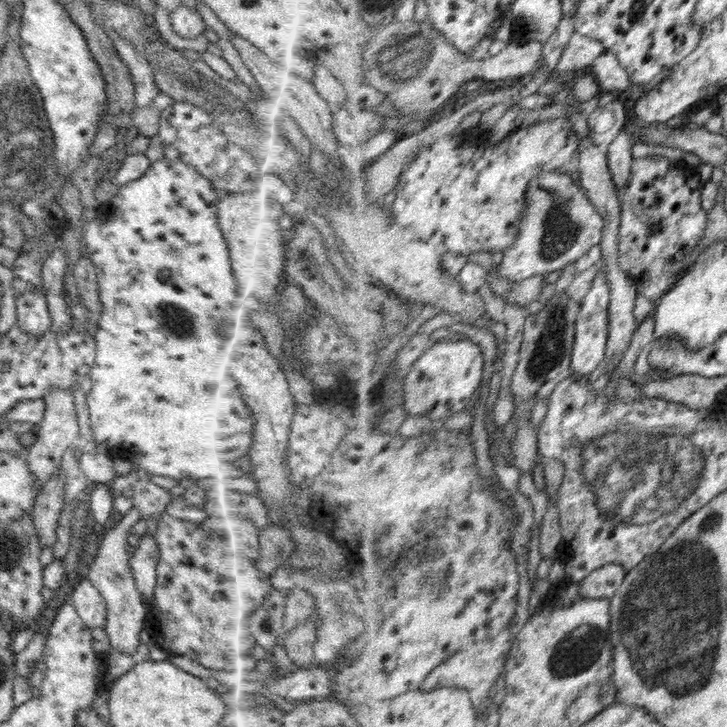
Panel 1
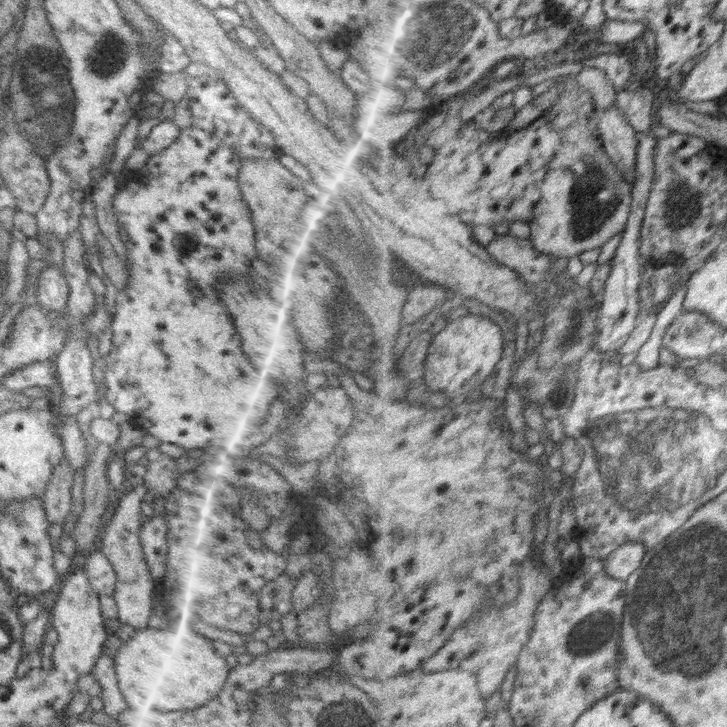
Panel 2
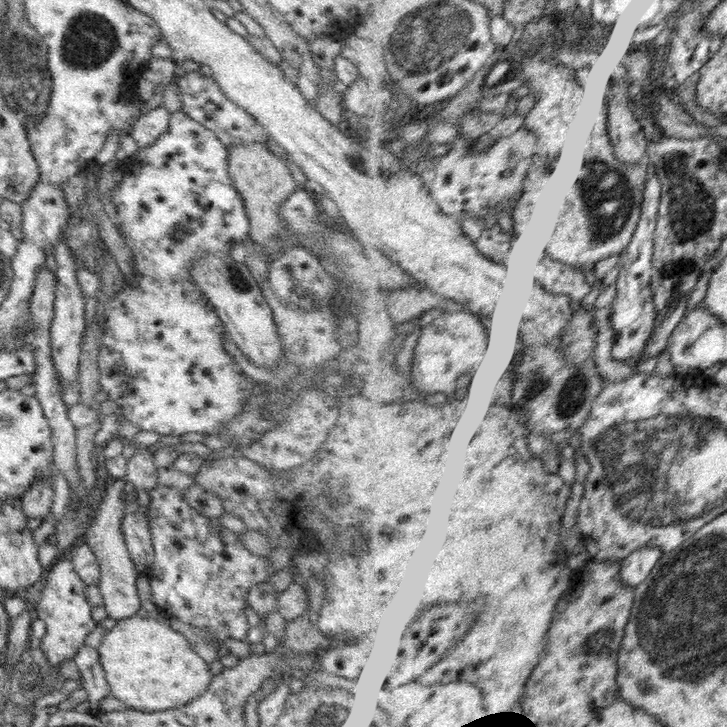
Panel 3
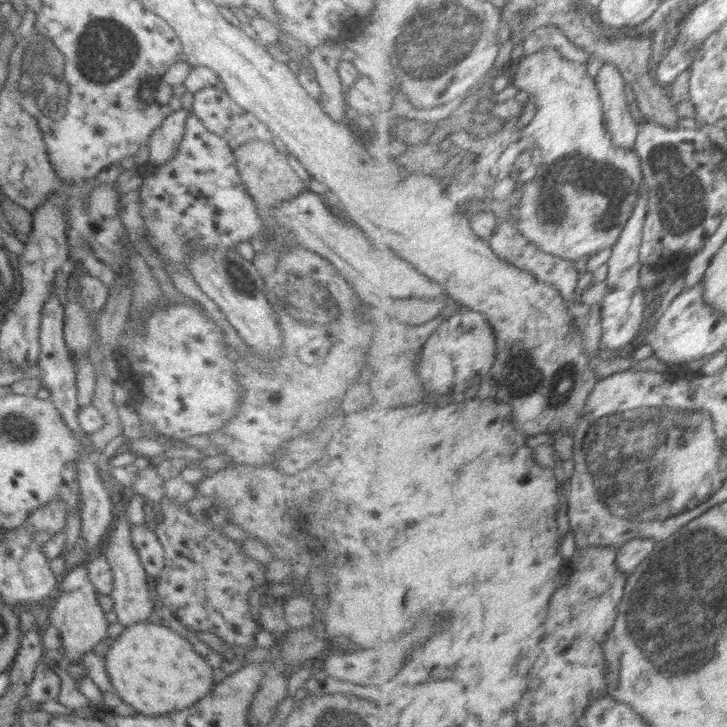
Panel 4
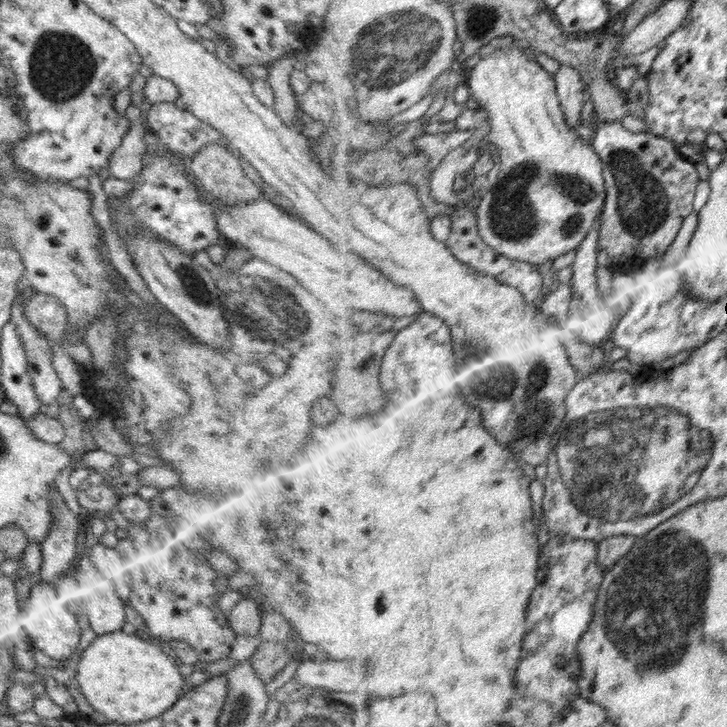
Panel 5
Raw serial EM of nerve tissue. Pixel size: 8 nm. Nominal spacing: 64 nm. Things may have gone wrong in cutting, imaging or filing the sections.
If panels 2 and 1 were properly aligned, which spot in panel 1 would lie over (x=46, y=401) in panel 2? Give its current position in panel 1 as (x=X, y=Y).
(x=29, y=436)

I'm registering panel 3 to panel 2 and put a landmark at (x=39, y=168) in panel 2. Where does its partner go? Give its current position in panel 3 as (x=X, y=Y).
(x=25, y=156)

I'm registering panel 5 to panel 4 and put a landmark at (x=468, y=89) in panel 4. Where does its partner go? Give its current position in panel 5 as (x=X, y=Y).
(x=426, y=97)

